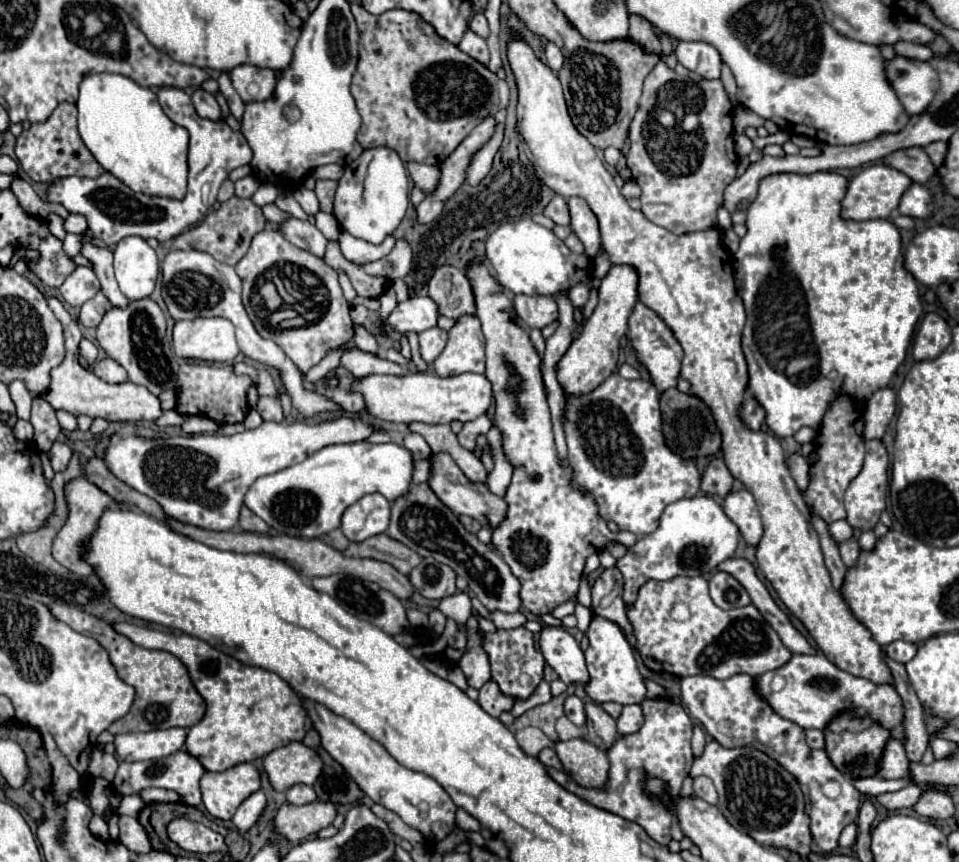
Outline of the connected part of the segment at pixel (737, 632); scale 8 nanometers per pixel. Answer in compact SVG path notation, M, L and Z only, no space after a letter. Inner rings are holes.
M674 577L668 581L646 581L640 587L636 603L626 605L626 615L634 629L636 649L640 651L644 665L654 673L664 671L680 679L688 675L710 675L716 679L728 679L738 673L748 673L758 677L766 671L782 667L792 657L788 647L782 645L778 633L766 623L766 619L760 615L760 611L754 605L746 605L730 611L716 607L708 595L708 581L704 577ZM678 603L686 605L690 611L690 617L686 621L672 619L672 609Z

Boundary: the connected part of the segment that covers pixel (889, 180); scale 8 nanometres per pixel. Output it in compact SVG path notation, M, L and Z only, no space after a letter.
M884 163L872 165L864 171L860 171L856 177L850 179L848 193L842 201L842 217L854 219L854 221L868 221L868 219L888 219L898 209L900 197L904 191L912 185L912 179L904 175L902 171L896 171Z

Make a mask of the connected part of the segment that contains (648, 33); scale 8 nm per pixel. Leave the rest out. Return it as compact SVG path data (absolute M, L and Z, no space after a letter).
M634 13L630 15L630 39L634 39L636 43L642 43L642 47L646 47L648 51L660 53L660 41L654 33L652 23Z

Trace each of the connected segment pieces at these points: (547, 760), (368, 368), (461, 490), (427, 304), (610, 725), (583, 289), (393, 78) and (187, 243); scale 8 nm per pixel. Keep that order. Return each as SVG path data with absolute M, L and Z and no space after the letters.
M542 749L540 753L538 753L538 759L546 765L546 767L554 767L554 769L562 769L562 763L560 763L560 759L556 757L556 751L554 749Z
M358 347L346 349L340 357L340 365L348 369L354 377L366 377L374 373L380 373L380 375L402 375L404 373L404 369L398 363L392 363L384 357L362 351Z
M446 453L432 455L432 479L428 483L446 507L450 507L456 515L468 515L476 519L482 527L490 527L494 531L506 517L508 503L502 497L490 493L490 489L484 483L470 483L466 475L462 475L460 467Z
M412 297L404 303L398 303L388 315L390 327L400 333L422 333L430 327L436 327L436 319L438 307L430 297Z
M586 703L586 727L588 727L588 739L594 741L594 745L602 751L608 751L612 743L616 741L616 721L602 711L596 703Z
M578 285L574 289L568 291L568 299L574 307L584 307L584 303L588 301L588 287L586 285Z
M352 5L352 11L360 31L360 59L350 91L358 113L362 115L358 143L364 149L386 145L394 149L404 163L416 161L426 165L440 165L484 117L508 107L506 81L498 79L492 71L488 71L488 67L472 67L470 79L470 61L474 59L460 51L458 45L440 37L434 27L418 13L390 9L382 15L372 15L362 5Z
M232 197L226 203L222 203L220 209L208 213L196 227L192 227L192 229L180 233L178 237L174 237L172 249L196 249L196 251L204 251L204 253L210 253L220 263L234 265L234 263L238 263L246 255L252 237L258 231L262 231L264 225L266 225L266 219L262 215L262 209L258 205L254 205L252 199Z

